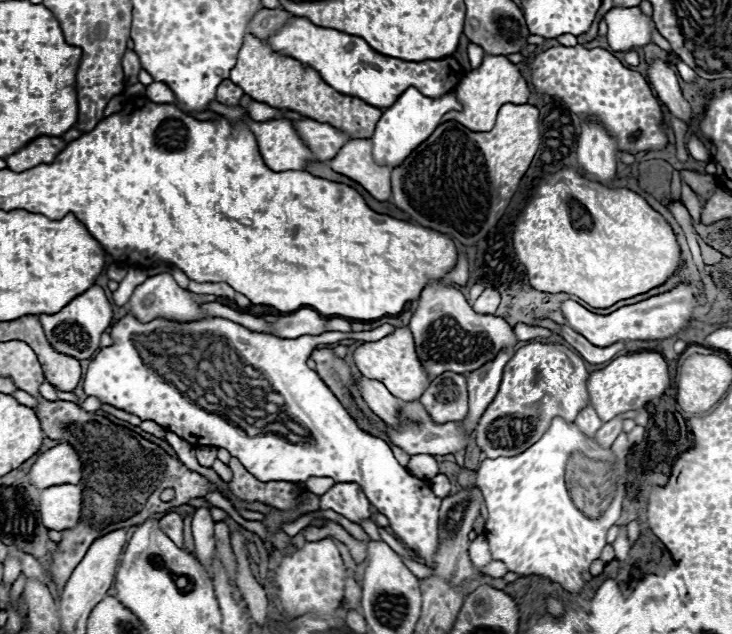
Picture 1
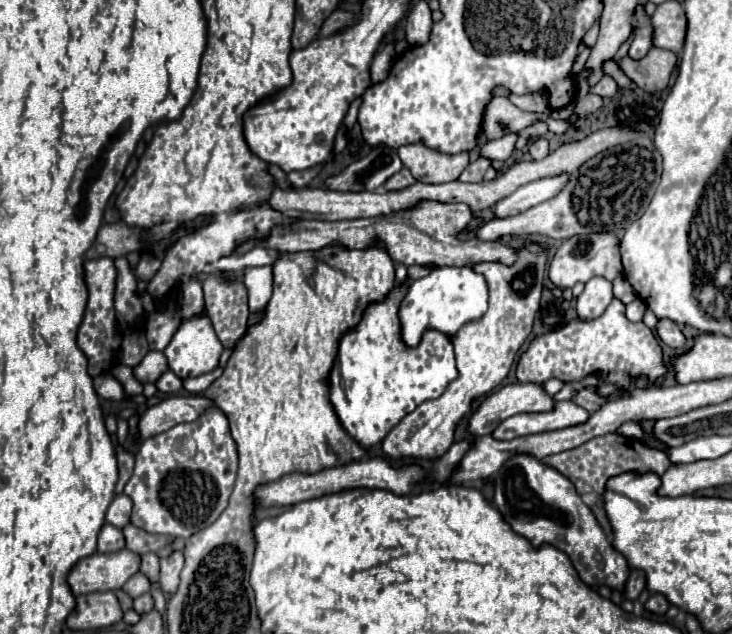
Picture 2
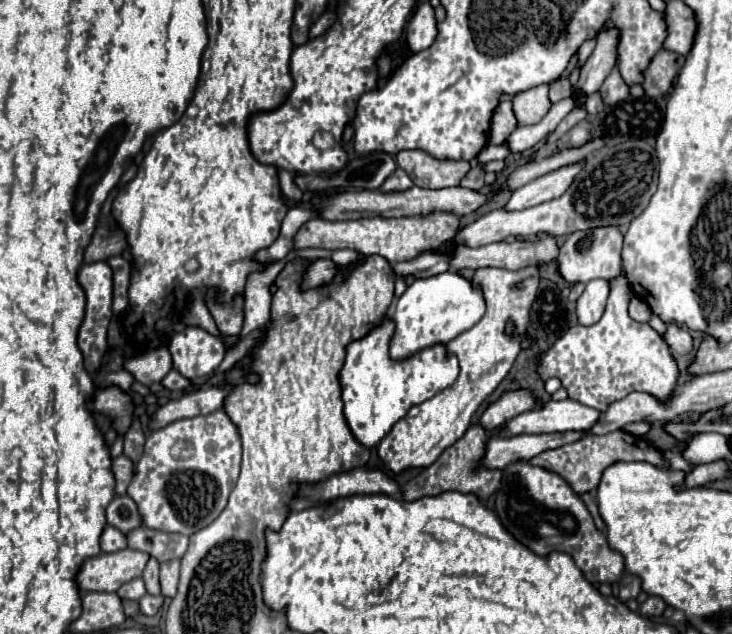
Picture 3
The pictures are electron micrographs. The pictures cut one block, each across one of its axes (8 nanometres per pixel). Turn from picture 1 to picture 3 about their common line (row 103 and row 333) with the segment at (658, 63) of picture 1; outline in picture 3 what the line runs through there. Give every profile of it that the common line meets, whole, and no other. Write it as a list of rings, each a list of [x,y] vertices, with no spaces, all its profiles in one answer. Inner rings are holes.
[[[674,322],[666,324],[666,332],[664,332],[664,340],[668,342],[668,346],[676,352],[676,354],[686,354],[692,350],[692,336],[678,328]]]

